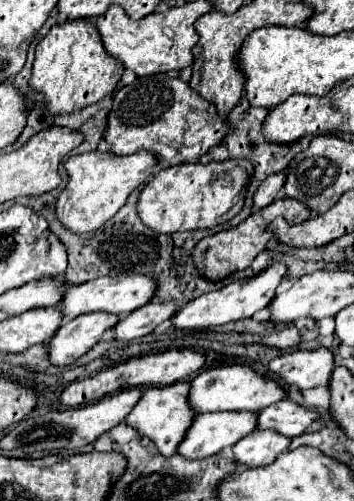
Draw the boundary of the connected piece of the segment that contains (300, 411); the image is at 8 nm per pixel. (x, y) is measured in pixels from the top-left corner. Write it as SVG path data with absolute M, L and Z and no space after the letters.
M280 400L258 412L256 428L258 430L276 430L282 436L294 438L298 434L304 434L316 418L318 418L318 414L314 414L312 410L308 410L300 404L294 404L290 400Z

